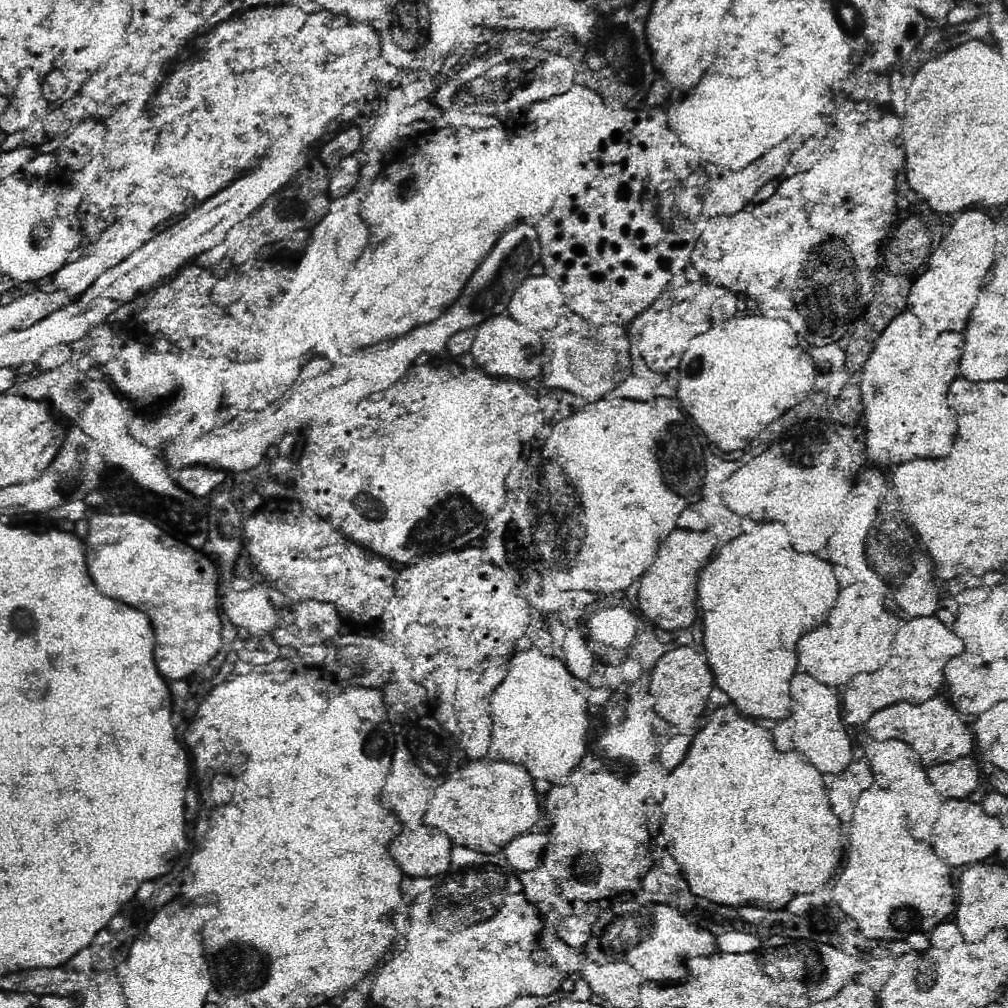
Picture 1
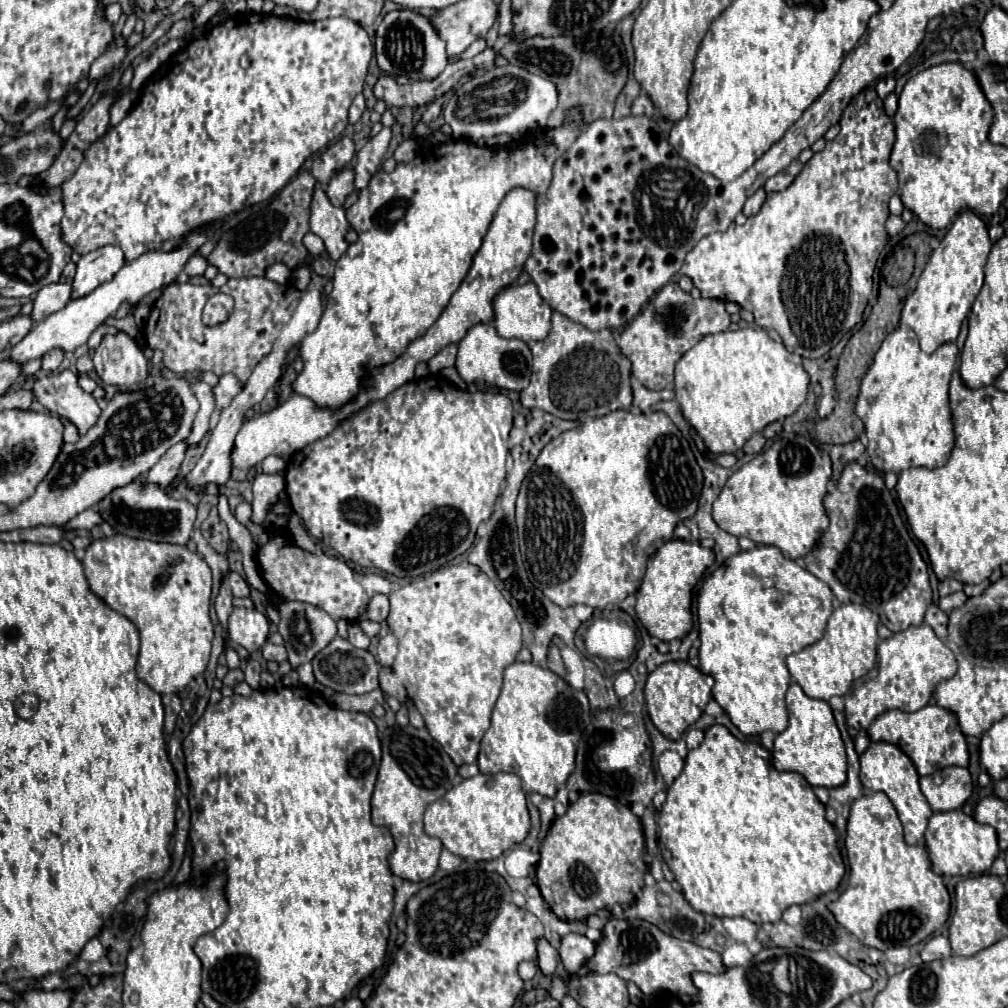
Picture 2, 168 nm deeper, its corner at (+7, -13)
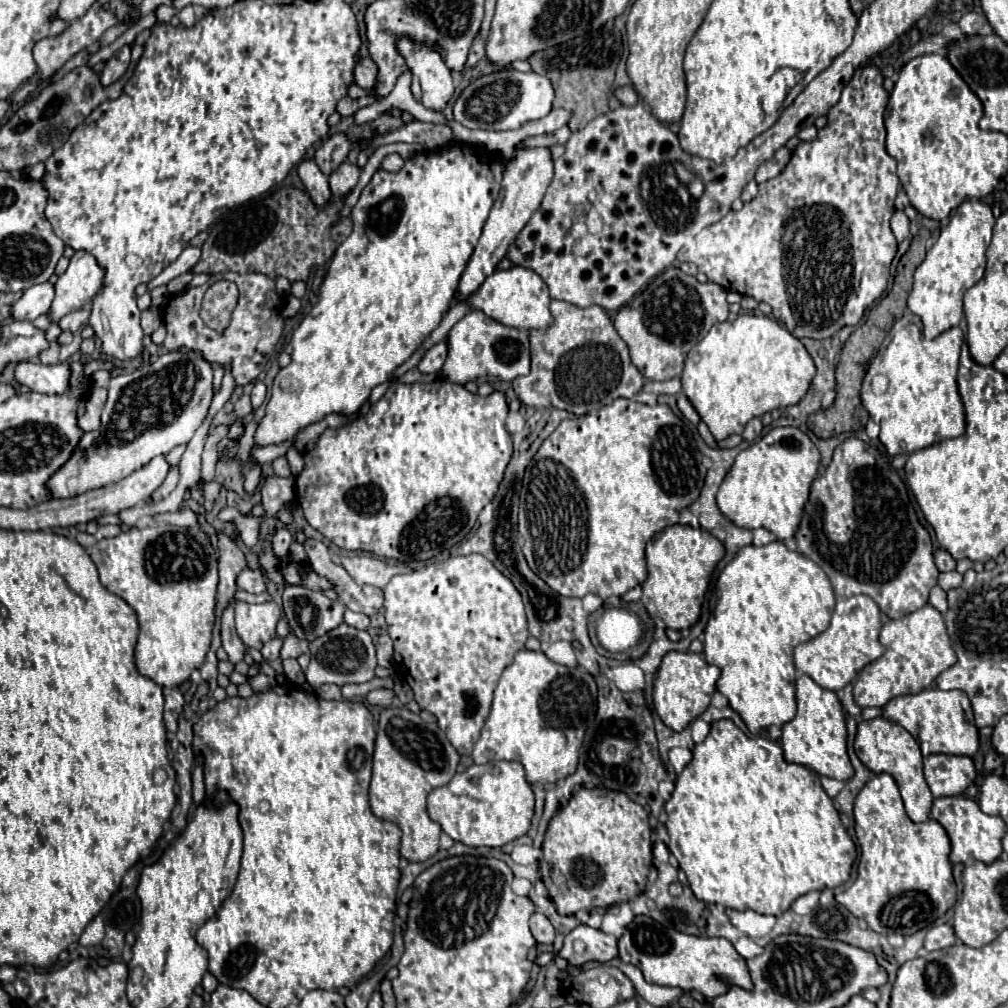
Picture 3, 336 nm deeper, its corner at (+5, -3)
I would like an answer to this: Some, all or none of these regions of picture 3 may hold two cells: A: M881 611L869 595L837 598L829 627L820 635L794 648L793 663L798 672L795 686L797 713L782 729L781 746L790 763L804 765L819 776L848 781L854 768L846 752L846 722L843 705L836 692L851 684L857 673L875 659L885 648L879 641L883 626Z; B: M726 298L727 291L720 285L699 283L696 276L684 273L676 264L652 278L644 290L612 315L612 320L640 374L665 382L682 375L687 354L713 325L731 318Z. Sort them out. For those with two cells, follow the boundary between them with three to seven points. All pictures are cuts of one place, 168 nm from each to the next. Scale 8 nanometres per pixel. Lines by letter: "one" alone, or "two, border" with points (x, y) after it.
A: two, border (798, 675), (801, 673), (807, 674), (824, 688), (835, 692)
B: one

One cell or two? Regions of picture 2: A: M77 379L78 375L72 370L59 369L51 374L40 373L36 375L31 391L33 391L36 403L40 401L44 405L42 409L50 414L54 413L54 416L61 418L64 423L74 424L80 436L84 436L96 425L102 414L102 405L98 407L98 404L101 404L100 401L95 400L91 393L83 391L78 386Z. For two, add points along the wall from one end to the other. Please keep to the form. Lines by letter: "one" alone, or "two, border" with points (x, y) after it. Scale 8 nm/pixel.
A: one

